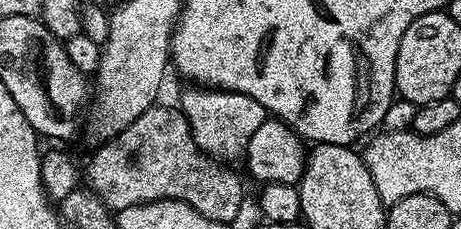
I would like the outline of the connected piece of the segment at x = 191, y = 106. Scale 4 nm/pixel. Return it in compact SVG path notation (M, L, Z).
M188 85L180 95L178 110L188 119L196 144L217 161L243 160L250 137L266 118L264 107L254 97L233 91L218 91L203 85Z

